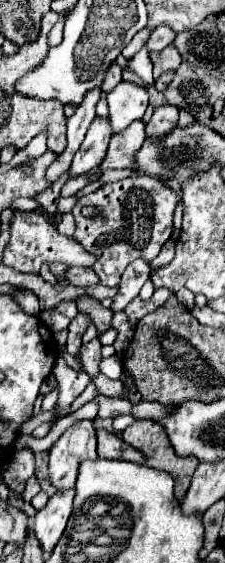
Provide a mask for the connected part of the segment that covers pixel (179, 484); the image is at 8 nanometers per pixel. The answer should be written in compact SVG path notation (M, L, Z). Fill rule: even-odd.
M136 419L122 433L122 439L126 443L130 443L132 447L140 449L148 457L146 465L150 465L154 469L162 469L162 471L166 471L166 473L170 473L174 477L174 491L176 491L176 497L182 501L184 493L190 487L190 477L192 477L192 473L194 473L194 469L198 465L198 459L196 457L184 457L184 459L180 459L180 455L176 455L176 451L172 451L170 443L168 443L168 435L164 435L164 427L160 423L156 423L154 419Z

